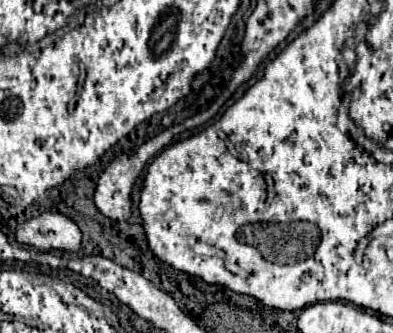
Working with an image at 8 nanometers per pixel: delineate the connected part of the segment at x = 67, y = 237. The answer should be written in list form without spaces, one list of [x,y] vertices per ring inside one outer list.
[[[43,212],[17,228],[17,242],[37,250],[79,250],[81,232],[77,224],[61,214]]]

